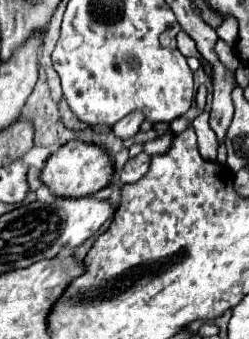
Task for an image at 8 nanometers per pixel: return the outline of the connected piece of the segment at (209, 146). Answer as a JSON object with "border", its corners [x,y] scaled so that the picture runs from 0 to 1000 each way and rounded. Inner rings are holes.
{"border":[[[819,327],[811,339],[795,339],[779,357],[771,357],[779,381],[787,381],[787,398],[795,398],[795,440],[803,440],[803,457],[835,475],[867,475],[867,445],[876,445],[876,410],[867,410],[867,392],[843,381],[835,369],[835,333]]]}

